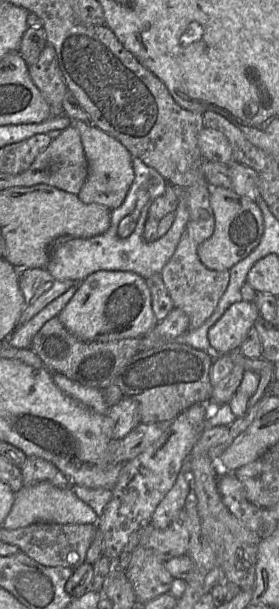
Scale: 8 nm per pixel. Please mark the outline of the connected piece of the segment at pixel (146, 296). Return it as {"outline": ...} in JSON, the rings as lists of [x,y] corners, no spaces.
{"outline":[[[97,271],[90,274],[82,281],[58,318],[71,334],[87,342],[141,338],[158,323],[146,280],[129,271]]]}

